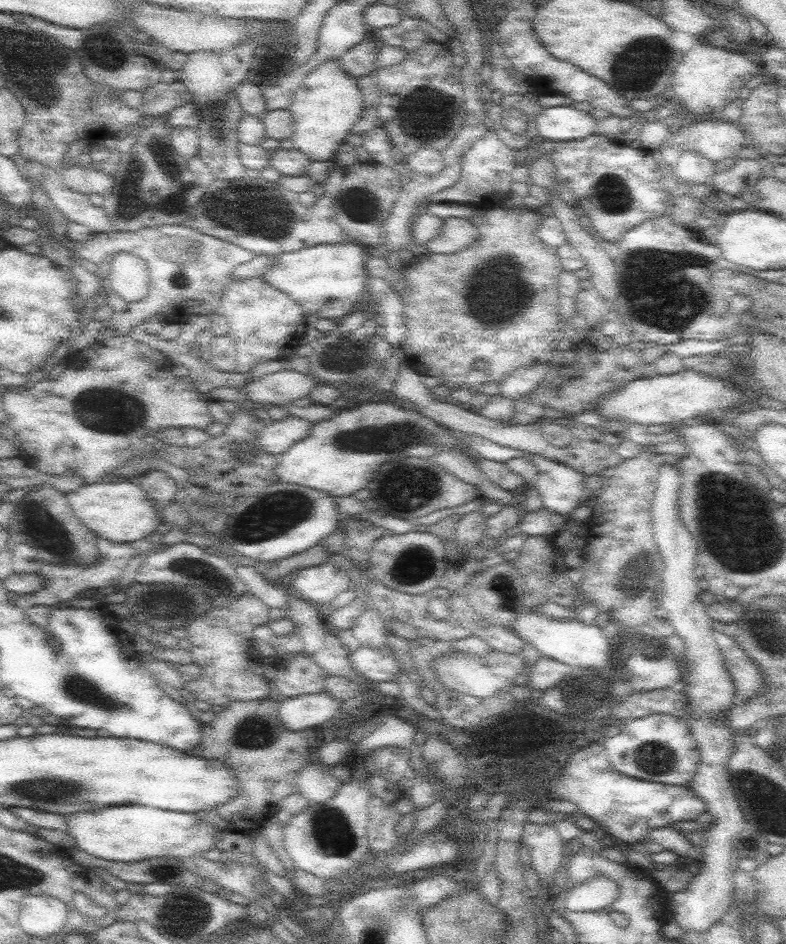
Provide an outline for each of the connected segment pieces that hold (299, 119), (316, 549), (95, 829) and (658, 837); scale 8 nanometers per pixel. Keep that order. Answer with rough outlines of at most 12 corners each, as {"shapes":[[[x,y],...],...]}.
{"shapes":[[[340,59],[304,78],[289,146],[334,161],[361,119],[358,78]],[[321,543],[283,558],[263,576],[277,583],[282,576],[324,564],[332,552]],[[188,812],[66,816],[75,847],[116,862],[202,856],[226,833]],[[674,827],[650,828],[642,842],[658,842],[680,857],[701,859],[694,844]]]}

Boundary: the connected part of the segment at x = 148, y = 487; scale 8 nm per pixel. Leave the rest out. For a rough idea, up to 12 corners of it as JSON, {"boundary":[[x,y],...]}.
{"boundary":[[154,469],[138,483],[156,502],[164,507],[179,491],[165,471]]}

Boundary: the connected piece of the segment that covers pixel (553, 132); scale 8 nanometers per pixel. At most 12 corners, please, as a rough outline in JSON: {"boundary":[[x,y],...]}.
{"boundary":[[571,106],[542,110],[531,126],[551,144],[600,130],[590,113]]}

